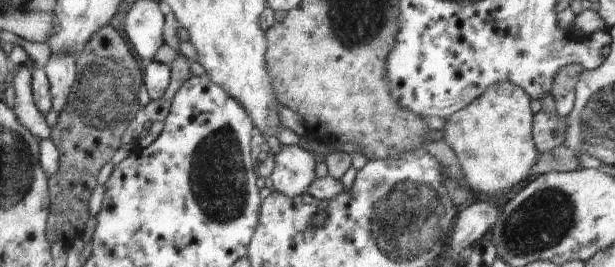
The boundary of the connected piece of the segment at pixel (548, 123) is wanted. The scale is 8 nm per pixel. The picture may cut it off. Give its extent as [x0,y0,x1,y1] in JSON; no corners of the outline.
[533,110,567,154]

